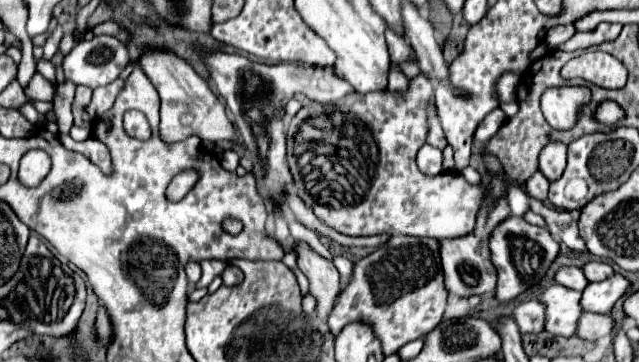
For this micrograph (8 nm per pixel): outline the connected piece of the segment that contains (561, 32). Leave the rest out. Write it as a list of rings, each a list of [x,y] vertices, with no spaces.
[[[568,24],[568,26],[554,26],[548,34],[546,34],[546,44],[548,46],[560,46],[560,44],[564,44],[566,40],[570,40],[574,36],[574,28],[572,28],[572,24]]]

